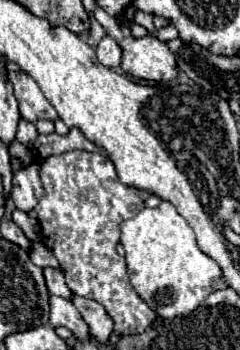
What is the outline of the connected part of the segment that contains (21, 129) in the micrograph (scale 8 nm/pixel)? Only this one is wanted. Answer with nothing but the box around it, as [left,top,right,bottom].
[16,118,38,148]

